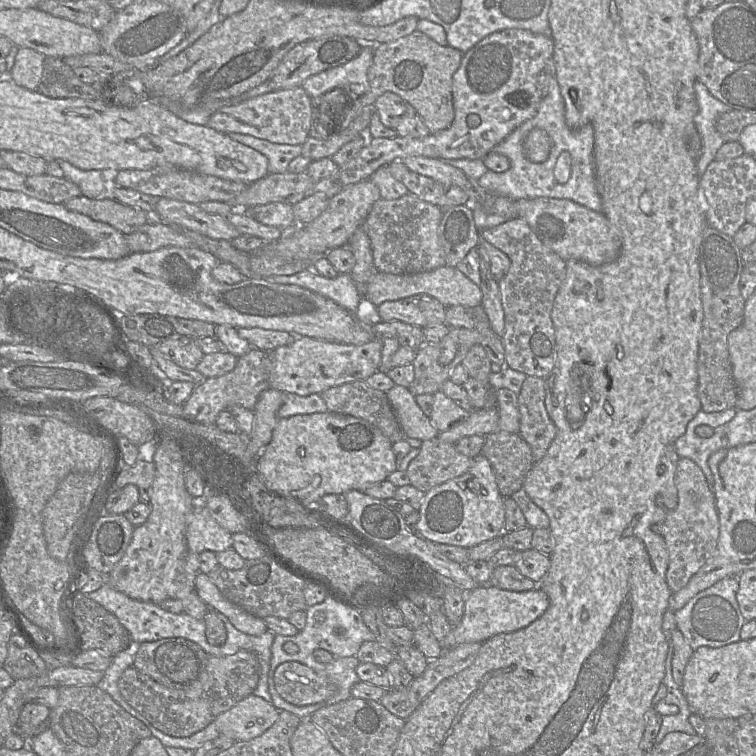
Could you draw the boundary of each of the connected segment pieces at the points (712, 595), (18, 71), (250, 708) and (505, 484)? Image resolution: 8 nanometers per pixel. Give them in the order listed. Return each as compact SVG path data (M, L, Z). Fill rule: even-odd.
M738 576L723 578L696 594L681 609L674 612L677 628L693 650L700 646L722 647L740 641L740 631L745 623L736 599Z
M21 47L10 73L11 80L18 86L35 91L41 81L45 56L31 48Z
M252 694L217 716L214 723L220 734L234 741L247 741L263 734L278 717L279 710L273 703Z
M502 430L485 436L481 450L490 462L500 493L509 497L522 488L523 482L533 464L530 445L519 433Z

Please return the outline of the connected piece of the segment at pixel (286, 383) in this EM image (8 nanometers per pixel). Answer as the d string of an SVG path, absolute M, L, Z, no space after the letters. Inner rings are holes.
M297 336L288 345L270 353L273 368L270 387L300 396L320 394L326 389L359 380L365 380L379 370L382 358L380 338L363 344L336 343L307 336Z

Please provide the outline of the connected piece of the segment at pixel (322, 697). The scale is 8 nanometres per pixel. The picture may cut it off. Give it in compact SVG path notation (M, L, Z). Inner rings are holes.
M297 661L280 664L273 681L280 697L298 707L324 702L336 693L336 685L323 672Z

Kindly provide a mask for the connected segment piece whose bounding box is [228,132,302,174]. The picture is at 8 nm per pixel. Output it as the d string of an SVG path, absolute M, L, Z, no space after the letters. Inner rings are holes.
M236 132L228 133L228 136L266 156L268 159L268 174L287 172L290 161L298 157L302 152L301 145L273 143L248 134Z

